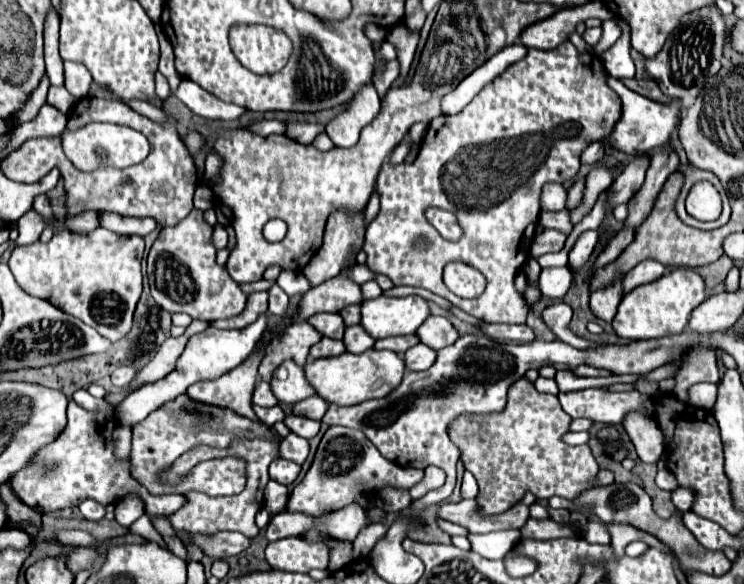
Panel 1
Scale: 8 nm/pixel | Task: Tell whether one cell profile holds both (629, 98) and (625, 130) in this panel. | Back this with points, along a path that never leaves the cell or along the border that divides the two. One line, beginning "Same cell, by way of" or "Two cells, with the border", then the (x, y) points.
Same cell, by way of (632, 114)

